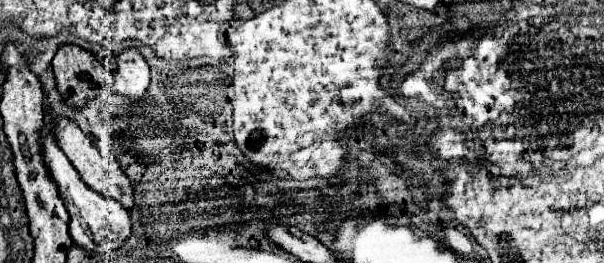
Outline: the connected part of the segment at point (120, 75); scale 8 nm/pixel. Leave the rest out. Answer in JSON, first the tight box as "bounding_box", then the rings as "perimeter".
{"bounding_box":[113,48,149,100],"perimeter":[[[125,48],[117,58],[117,72],[115,72],[115,86],[113,90],[125,96],[131,96],[131,100],[141,100],[143,92],[149,88],[149,64],[143,58],[143,54],[137,48]]]}

